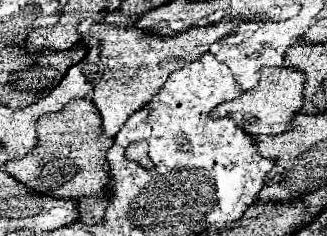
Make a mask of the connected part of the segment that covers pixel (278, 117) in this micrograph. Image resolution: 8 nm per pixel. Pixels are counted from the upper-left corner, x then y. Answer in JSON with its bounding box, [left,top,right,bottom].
[212,68,305,136]

